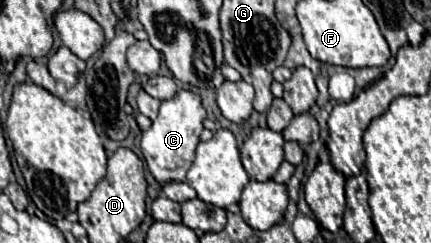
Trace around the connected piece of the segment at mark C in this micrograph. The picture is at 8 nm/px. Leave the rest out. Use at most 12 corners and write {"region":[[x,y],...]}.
{"region":[[178,90],[142,134],[160,184],[184,182],[204,130],[202,98]]}

